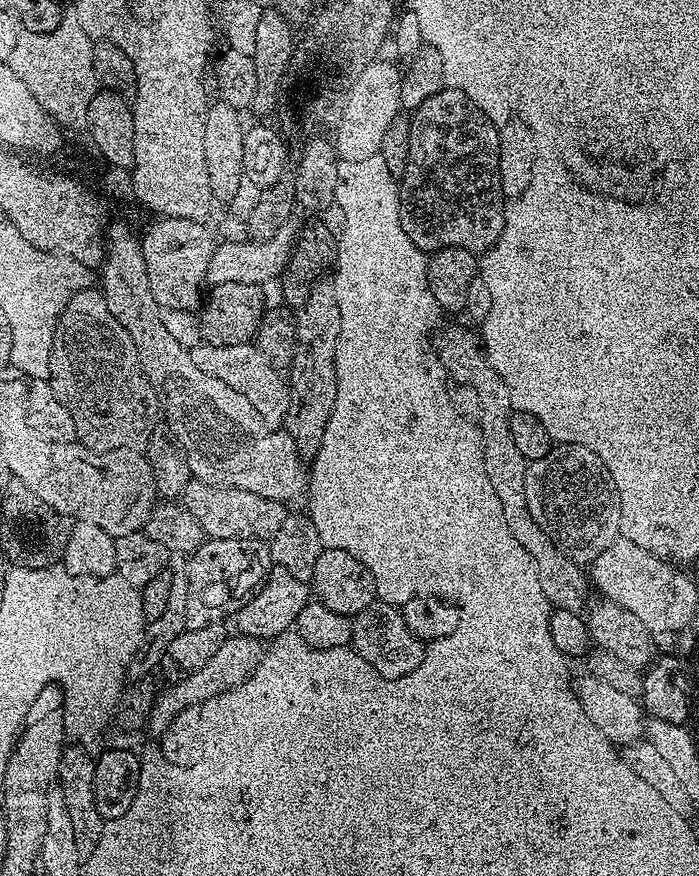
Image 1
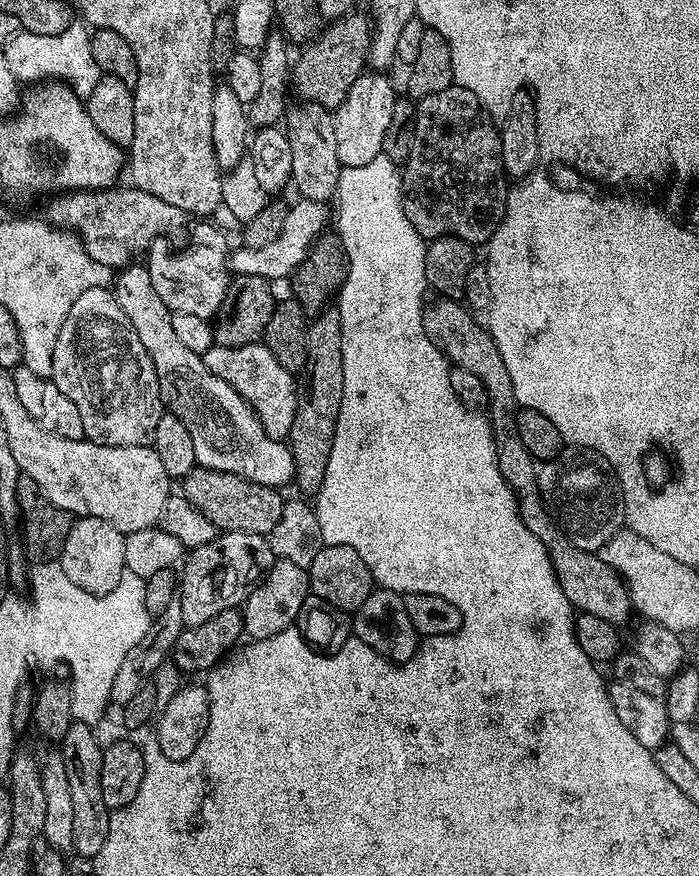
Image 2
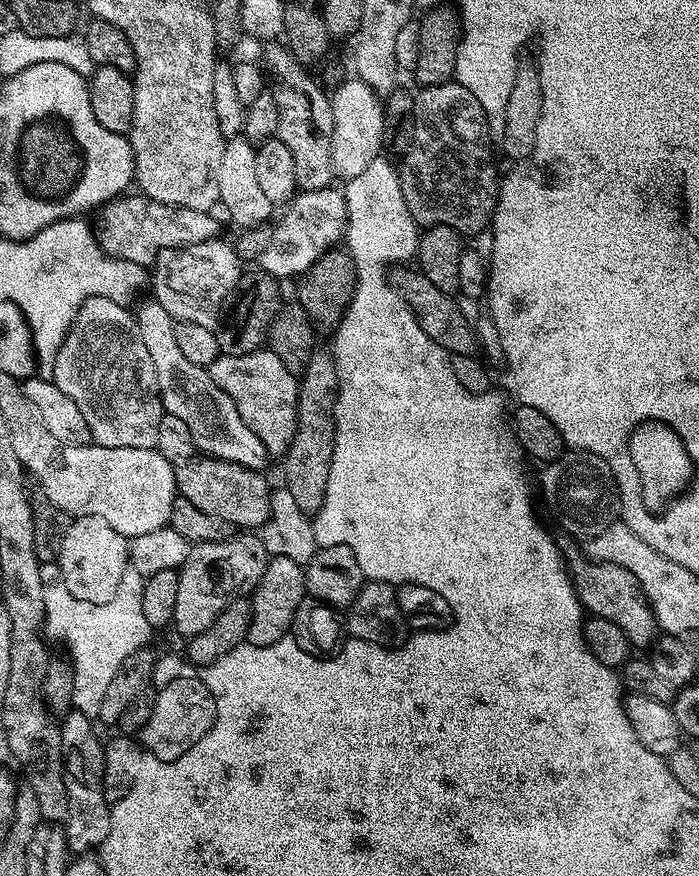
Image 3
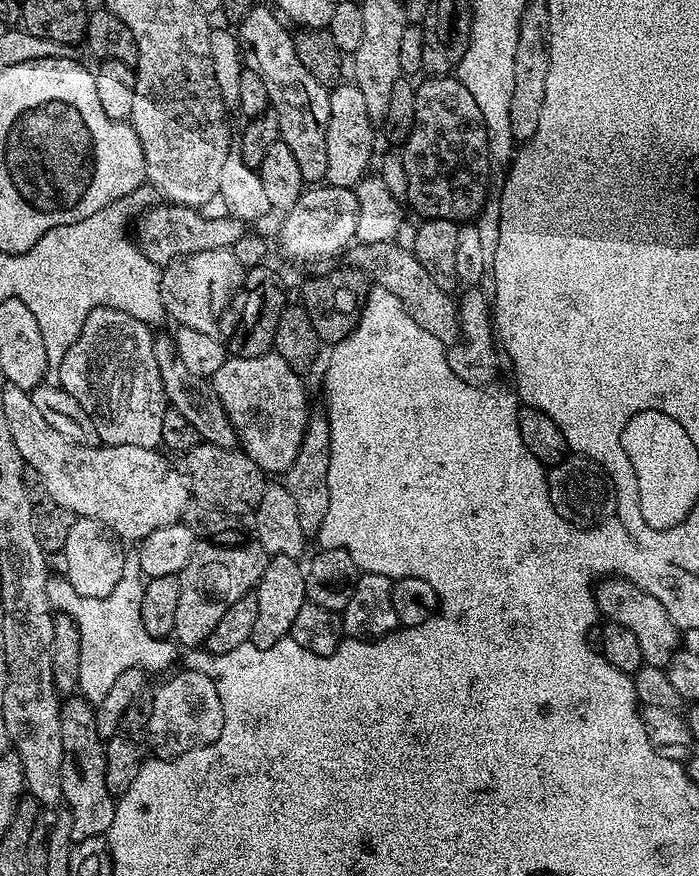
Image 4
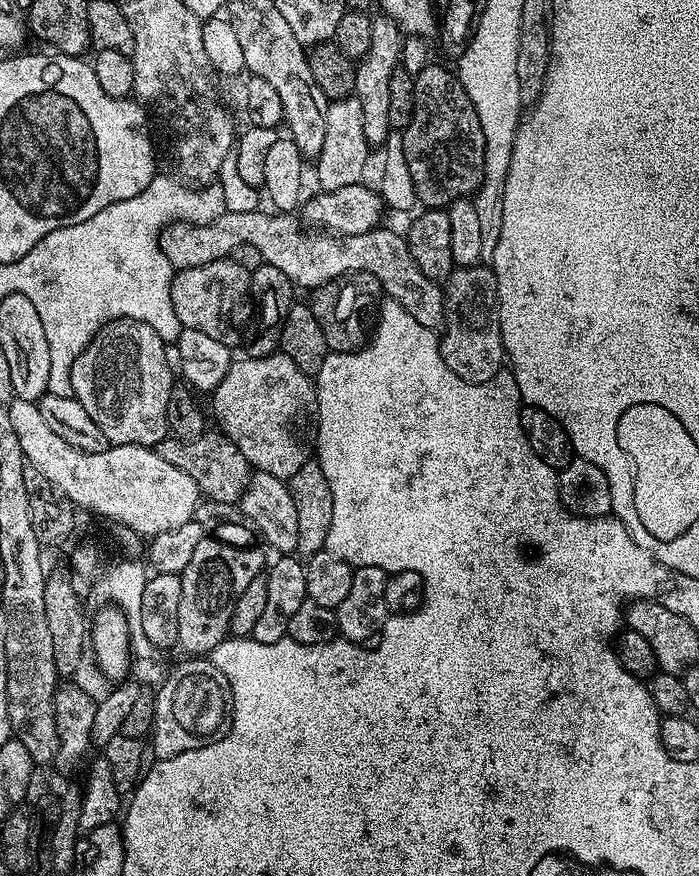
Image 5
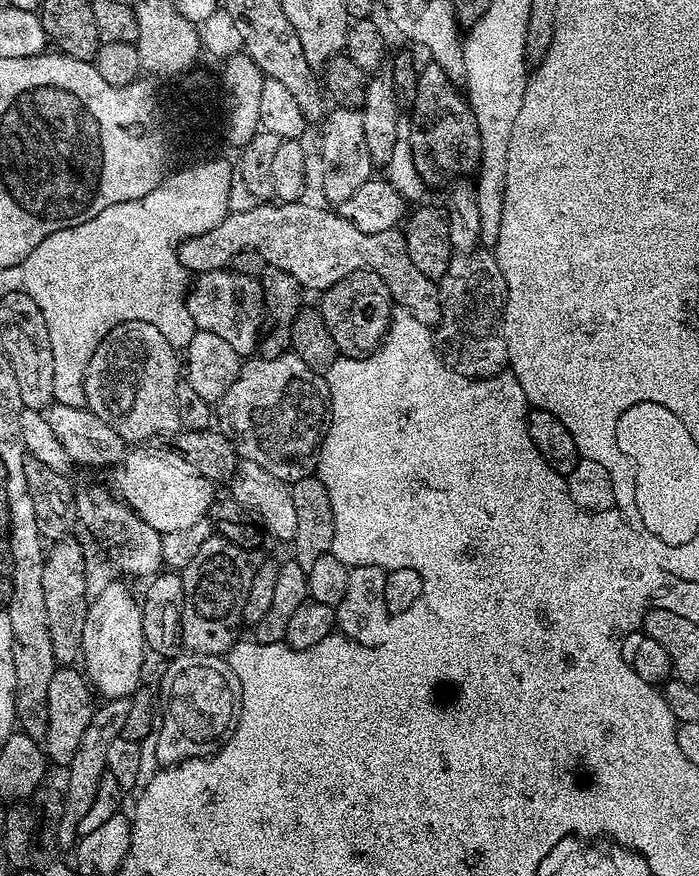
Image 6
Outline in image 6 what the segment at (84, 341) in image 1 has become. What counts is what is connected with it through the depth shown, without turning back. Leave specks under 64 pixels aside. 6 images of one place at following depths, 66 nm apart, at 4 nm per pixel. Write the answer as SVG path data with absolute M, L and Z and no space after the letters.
M127 320L125 324L113 326L92 351L92 357L84 367L84 403L89 412L119 434L121 441L147 442L154 434L175 432L180 428L178 414L174 410L174 386L181 376L182 364L177 349L162 338L162 330L150 326L150 322Z

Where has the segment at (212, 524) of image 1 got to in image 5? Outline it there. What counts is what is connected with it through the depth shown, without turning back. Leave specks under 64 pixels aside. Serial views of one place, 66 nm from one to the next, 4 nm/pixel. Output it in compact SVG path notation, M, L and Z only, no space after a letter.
M216 430L205 431L203 436L193 440L177 440L175 438L165 438L154 446L154 450L170 466L178 466L200 487L201 493L209 500L217 500L220 503L235 505L248 486L248 480L254 471L248 459L230 442L227 436Z

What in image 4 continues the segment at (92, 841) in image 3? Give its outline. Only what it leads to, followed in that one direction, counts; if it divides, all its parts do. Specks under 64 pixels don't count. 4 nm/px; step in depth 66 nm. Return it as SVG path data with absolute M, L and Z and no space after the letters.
M68 698L60 705L62 738L69 755L65 756L60 771L60 781L64 791L63 803L72 819L73 841L104 836L114 822L116 800L106 790L105 741L98 734L96 709L83 698Z

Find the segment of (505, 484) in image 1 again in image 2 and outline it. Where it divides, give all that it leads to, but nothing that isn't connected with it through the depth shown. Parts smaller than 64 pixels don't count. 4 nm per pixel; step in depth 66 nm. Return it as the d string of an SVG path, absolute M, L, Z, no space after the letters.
M436 298L433 304L431 301L425 307L424 329L430 342L434 342L436 349L448 361L455 367L474 374L474 378L478 378L478 382L486 386L486 415L496 443L500 473L504 481L512 487L512 493L516 495L516 507L520 510L526 530L530 530L534 538L544 543L562 594L566 594L577 613L594 614L594 618L602 618L612 625L621 626L634 611L632 597L628 595L628 586L621 580L618 572L606 562L602 562L599 554L584 552L578 546L574 546L550 519L550 513L544 507L544 499L538 490L537 461L532 459L526 446L522 446L522 438L518 438L518 405L514 398L514 390L510 386L510 373L506 371L507 363L502 362L502 354L498 354L499 347L494 342L491 331L485 325L483 328L475 319L479 320L461 301Z

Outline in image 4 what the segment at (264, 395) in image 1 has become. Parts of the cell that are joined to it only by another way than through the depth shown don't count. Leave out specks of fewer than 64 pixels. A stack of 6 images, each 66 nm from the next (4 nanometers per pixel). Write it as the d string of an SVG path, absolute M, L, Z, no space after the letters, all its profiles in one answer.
M270 351L258 358L228 356L210 377L234 426L239 447L265 474L283 474L298 456L298 446L306 434L310 415L308 392L304 389L301 373L290 370L281 356Z

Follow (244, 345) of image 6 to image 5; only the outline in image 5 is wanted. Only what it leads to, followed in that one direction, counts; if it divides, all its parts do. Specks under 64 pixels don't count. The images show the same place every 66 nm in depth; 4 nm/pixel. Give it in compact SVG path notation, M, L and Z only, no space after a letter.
M231 258L215 260L202 266L179 269L172 277L170 298L174 306L174 314L185 328L202 330L202 334L210 334L210 338L218 338L218 342L236 346L240 336L231 324L232 311L236 303L250 292L250 273L242 270Z

